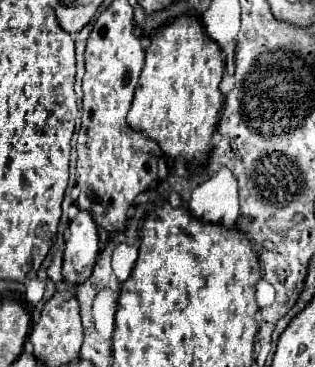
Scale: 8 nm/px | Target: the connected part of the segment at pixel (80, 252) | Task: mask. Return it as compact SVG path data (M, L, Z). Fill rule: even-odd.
M80 211L76 219L70 223L70 235L64 249L64 263L62 263L62 277L70 285L82 285L98 259L98 229L96 223Z

